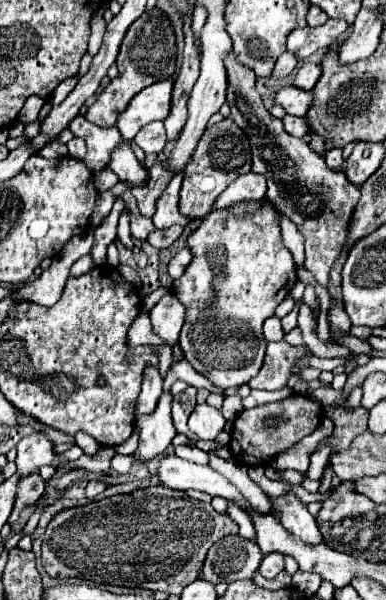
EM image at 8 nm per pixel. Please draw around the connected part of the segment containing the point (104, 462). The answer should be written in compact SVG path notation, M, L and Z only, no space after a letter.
M101 446L94 457L90 458L90 456L84 454L76 460L68 462L66 469L71 471L72 469L83 468L93 472L105 472L110 469L111 458L114 457L114 455L115 451L113 447Z

